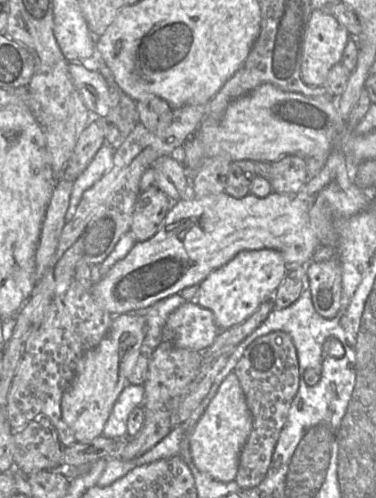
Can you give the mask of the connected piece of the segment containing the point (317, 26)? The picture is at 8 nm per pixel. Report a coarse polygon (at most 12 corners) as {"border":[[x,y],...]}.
{"border":[[313,9],[305,31],[301,78],[323,86],[351,35]]}

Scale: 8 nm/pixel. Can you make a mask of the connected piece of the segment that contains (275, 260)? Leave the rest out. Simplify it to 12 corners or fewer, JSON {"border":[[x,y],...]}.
{"border":[[244,250],[212,271],[194,301],[219,330],[246,321],[275,291],[286,263]]}

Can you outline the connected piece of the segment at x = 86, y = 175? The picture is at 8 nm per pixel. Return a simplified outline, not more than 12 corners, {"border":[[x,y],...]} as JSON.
{"border":[[102,145],[72,182],[66,221],[83,193],[112,169],[113,146]]}

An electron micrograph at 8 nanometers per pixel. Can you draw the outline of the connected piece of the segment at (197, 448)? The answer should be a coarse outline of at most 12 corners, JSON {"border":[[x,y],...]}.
{"border":[[237,376],[219,386],[190,439],[195,466],[235,481],[252,417]]}

